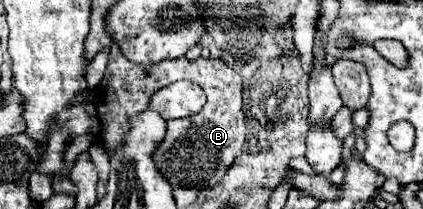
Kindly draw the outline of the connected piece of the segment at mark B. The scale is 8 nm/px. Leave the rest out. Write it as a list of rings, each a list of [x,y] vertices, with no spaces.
[[[113,44],[105,78],[95,90],[97,116],[103,128],[99,140],[105,150],[115,148],[129,128],[129,116],[145,110],[153,92],[177,80],[191,80],[199,84],[207,94],[207,104],[197,116],[167,121],[167,136],[165,142],[159,146],[155,160],[171,186],[193,186],[205,190],[219,184],[227,168],[241,154],[247,130],[241,112],[241,76],[235,70],[227,68],[223,60],[203,56],[199,56],[197,60],[187,60],[185,56],[181,56],[181,60],[161,60],[161,64],[139,66],[129,62]]]

